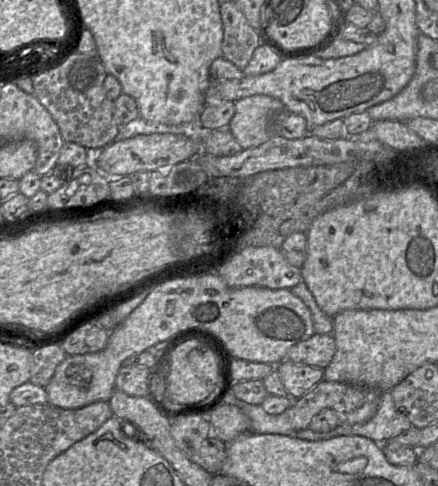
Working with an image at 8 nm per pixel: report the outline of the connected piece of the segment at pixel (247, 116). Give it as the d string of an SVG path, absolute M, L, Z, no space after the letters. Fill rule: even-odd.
M263 94L239 99L235 102L234 107L235 113L228 124L228 128L243 150L257 147L266 142L273 135L272 121L286 109L279 99Z

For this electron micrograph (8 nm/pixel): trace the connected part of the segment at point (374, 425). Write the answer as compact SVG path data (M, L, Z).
M390 391L380 392L380 402L375 415L365 423L339 425L329 432L315 432L309 428L295 432L301 440L320 441L338 436L362 436L382 444L412 427L409 419L399 412Z

